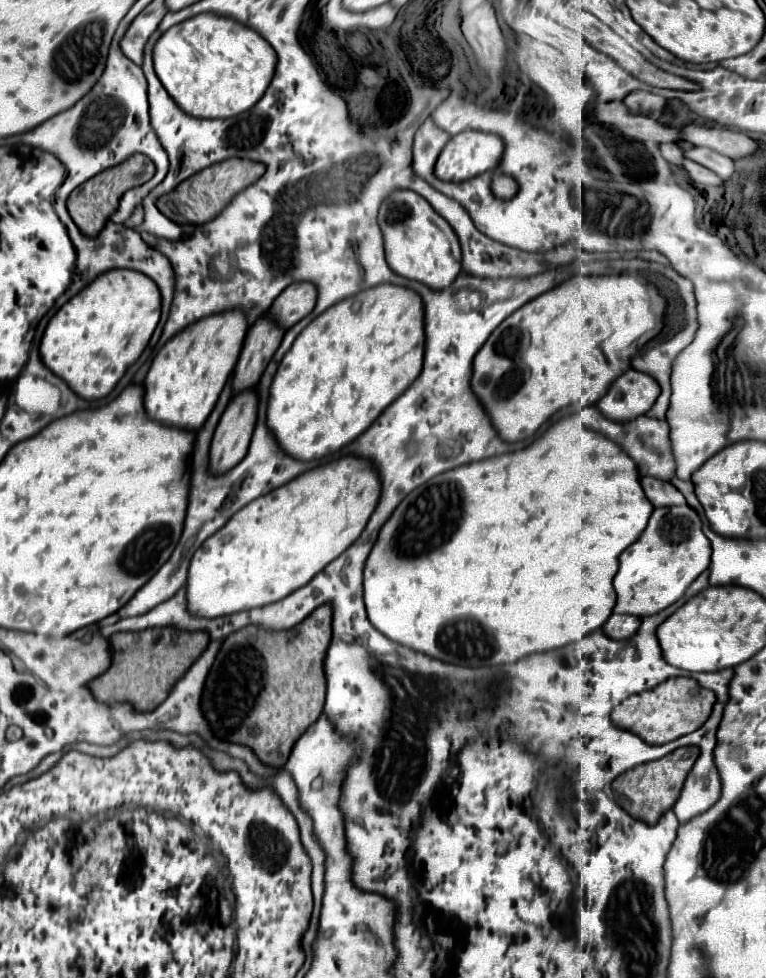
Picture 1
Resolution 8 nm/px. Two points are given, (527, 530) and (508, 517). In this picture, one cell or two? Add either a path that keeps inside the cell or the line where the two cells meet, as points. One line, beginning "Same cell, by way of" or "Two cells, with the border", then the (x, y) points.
Same cell, by way of (526, 533)

